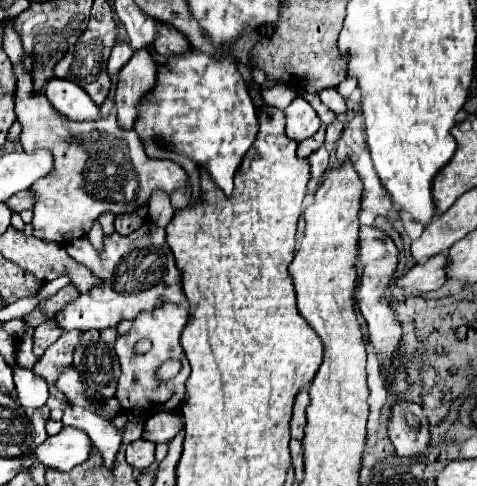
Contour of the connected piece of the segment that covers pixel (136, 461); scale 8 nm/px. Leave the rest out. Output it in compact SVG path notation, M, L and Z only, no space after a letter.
M135 440L127 446L127 462L137 470L149 468L155 462L155 444L149 440Z

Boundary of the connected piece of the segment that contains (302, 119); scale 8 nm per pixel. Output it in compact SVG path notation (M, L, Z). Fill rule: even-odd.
M299 96L285 108L285 116L287 116L287 136L297 142L313 136L321 126L321 118L313 110L313 106Z

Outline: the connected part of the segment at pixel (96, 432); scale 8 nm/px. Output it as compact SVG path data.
M73 405L63 411L62 422L86 432L93 445L101 452L106 467L112 468L122 438L112 422L101 418L90 409Z

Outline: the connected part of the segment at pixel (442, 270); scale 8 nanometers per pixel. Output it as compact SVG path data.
M437 254L423 264L413 266L403 278L397 280L403 288L417 288L419 292L437 290L447 282L447 254Z

